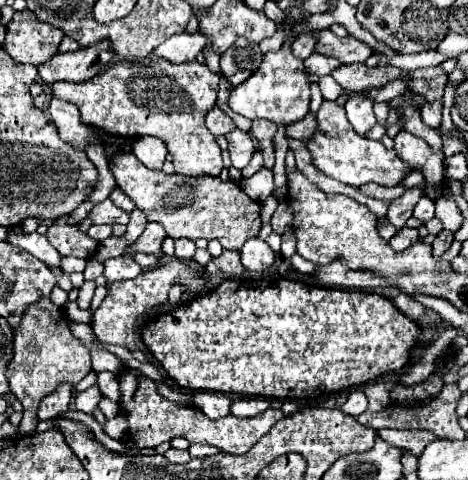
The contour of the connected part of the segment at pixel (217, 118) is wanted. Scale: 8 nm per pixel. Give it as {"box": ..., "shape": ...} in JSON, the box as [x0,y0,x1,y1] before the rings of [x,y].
{"box":[206,106,236,136],"shape":[[[214,106],[208,114],[206,114],[206,128],[212,132],[212,136],[226,136],[228,132],[232,132],[236,128],[236,124],[232,122],[232,118],[228,114],[224,114],[218,106]]]}

